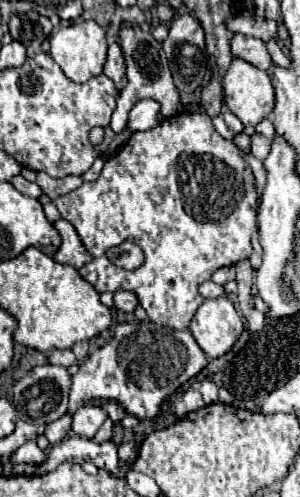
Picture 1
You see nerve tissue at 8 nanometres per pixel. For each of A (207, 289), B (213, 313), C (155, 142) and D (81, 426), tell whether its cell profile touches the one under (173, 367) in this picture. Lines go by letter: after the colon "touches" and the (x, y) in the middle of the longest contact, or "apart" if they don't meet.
A: apart
B: touches (198, 344)
C: touches (166, 325)
D: touches (82, 406)

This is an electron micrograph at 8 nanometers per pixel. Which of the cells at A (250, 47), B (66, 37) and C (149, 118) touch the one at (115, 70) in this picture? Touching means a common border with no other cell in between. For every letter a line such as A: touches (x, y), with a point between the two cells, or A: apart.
A: apart
B: touches (105, 58)
C: apart

